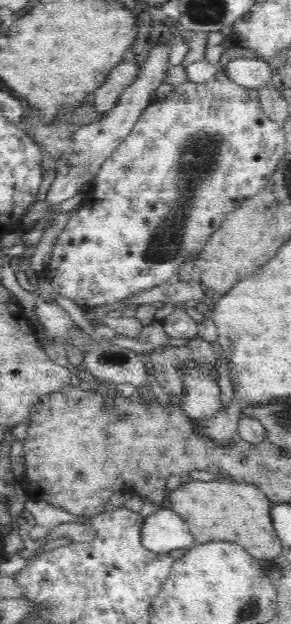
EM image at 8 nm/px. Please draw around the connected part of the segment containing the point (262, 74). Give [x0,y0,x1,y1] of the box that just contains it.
[226,58,272,88]

